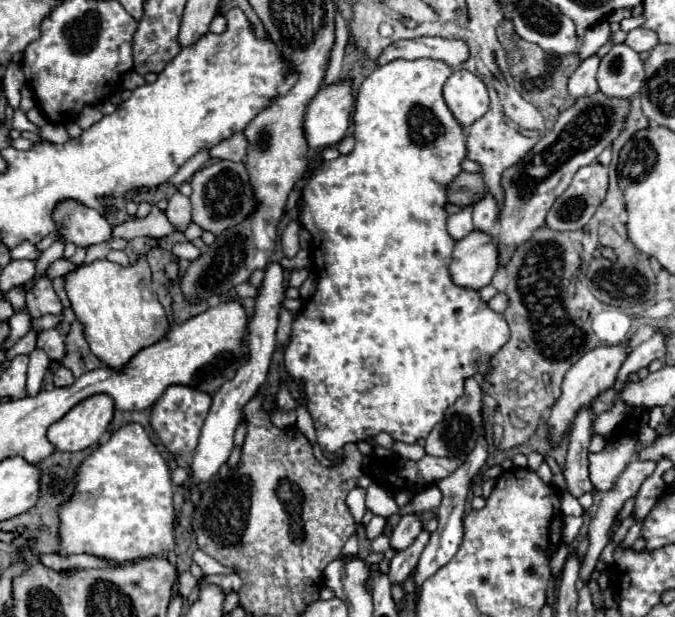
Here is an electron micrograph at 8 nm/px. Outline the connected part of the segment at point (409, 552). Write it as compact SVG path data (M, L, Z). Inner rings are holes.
M421 530L421 534L413 540L413 544L409 548L397 552L397 556L389 564L389 580L391 582L403 582L413 572L413 568L417 566L419 554L423 552L429 536L431 534L427 530Z

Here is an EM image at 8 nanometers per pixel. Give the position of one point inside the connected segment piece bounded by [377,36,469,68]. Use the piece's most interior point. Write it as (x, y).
(453, 52)

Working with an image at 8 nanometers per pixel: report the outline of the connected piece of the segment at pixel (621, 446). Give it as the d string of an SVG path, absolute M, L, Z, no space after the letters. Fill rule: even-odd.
M619 434L611 438L597 454L589 454L589 474L595 490L609 492L625 466L635 460L639 440L633 434Z

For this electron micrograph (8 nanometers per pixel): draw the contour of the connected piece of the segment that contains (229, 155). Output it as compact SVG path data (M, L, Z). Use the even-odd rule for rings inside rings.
M243 132L233 134L231 138L221 140L217 146L211 148L211 158L241 162L243 156L245 156L245 136L243 136Z

